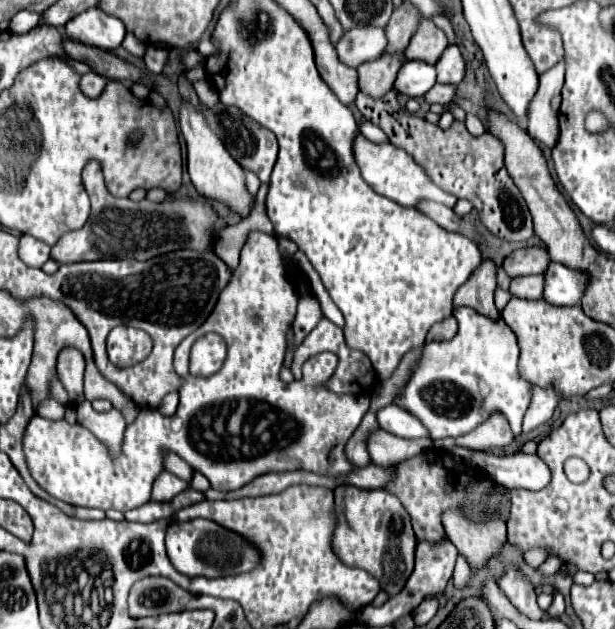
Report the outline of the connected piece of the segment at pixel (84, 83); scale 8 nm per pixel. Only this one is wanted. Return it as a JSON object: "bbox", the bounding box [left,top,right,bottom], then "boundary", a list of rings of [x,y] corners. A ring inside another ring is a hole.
{"bbox":[81,72,109,96],"boundary":[[[89,72],[89,74],[85,74],[83,80],[81,80],[81,90],[83,90],[87,96],[99,96],[99,94],[105,90],[107,84],[109,84],[107,78],[103,78],[103,76],[97,74],[97,72]]]}

